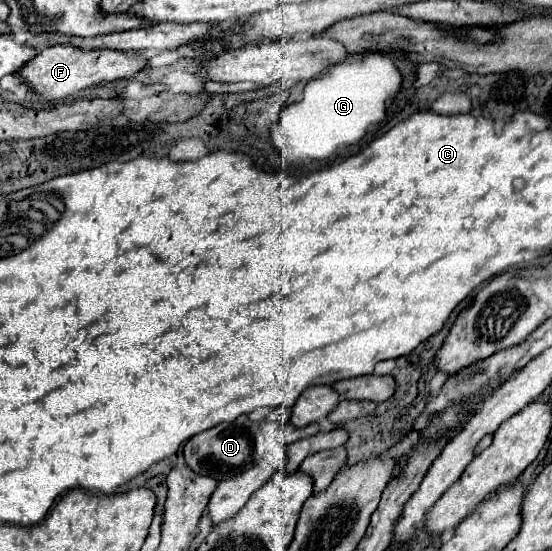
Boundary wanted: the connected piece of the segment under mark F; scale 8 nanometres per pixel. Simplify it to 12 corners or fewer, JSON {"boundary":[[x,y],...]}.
{"boundary":[[52,45],[18,73],[46,99],[130,79],[142,55]]}

